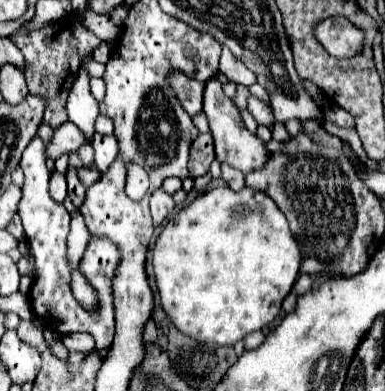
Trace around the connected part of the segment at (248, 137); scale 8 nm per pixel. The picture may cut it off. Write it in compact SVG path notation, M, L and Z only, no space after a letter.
M210 79L206 83L204 91L204 113L210 123L210 131L214 137L214 147L216 147L216 159L220 163L228 163L242 173L250 173L260 169L268 161L268 151L264 147L264 141L258 139L258 135L250 133L240 117L240 111L234 107L234 103L224 95L222 83L218 79Z

